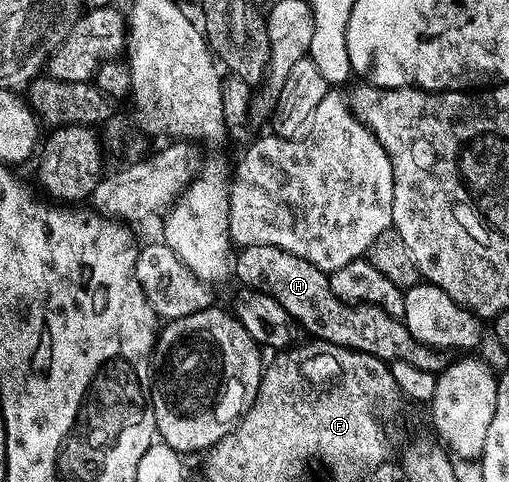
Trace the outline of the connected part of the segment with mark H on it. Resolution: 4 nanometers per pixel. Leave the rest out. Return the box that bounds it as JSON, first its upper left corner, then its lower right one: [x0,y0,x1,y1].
[234,246,450,376]

